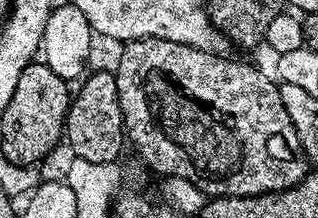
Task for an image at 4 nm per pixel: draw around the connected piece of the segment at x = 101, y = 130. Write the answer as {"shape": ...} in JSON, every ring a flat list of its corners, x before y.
{"shape":[[108,69,89,74,82,79,83,87,79,91,77,89,74,91,71,107,67,110,65,142,71,145,75,158,105,166,114,163,114,158,122,152,123,146,125,150,123,113,117,96,114,73]]}

